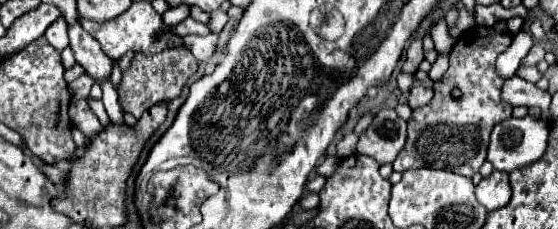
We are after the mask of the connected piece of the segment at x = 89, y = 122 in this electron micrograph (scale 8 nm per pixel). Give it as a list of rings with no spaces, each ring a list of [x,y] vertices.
[[[72,100],[70,102],[70,120],[86,136],[92,136],[92,134],[96,134],[102,128],[102,124],[94,116],[94,112],[90,110],[86,100]]]

